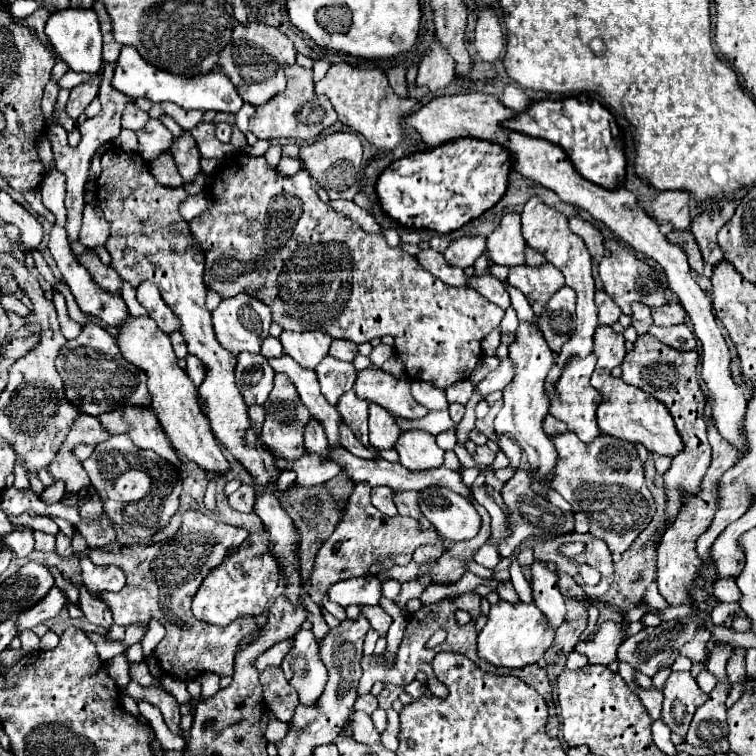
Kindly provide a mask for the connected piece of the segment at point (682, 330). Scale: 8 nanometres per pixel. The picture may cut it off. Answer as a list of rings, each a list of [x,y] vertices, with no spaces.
[[[678,324],[678,326],[670,326],[670,328],[650,326],[648,332],[652,336],[656,336],[660,342],[664,342],[666,346],[672,346],[676,350],[694,350],[696,348],[696,338],[688,324]]]

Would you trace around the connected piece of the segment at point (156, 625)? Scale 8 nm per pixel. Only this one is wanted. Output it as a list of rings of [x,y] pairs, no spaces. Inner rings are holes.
[[[151,619],[148,624],[148,631],[141,640],[142,648],[144,650],[144,661],[148,660],[153,650],[157,647],[159,642],[165,635],[164,627],[157,619]]]

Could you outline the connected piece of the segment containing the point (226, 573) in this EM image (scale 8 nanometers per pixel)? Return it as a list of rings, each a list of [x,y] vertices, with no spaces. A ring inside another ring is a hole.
[[[264,534],[260,540],[248,538],[242,546],[232,548],[220,566],[210,570],[192,600],[192,612],[198,620],[216,626],[228,626],[242,616],[260,616],[274,603],[278,578],[280,566],[270,552],[270,536]]]

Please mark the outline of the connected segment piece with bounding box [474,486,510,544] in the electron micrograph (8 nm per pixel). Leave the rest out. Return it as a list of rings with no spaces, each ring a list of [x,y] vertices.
[[[484,486],[474,490],[474,498],[488,510],[490,518],[492,518],[492,534],[490,534],[490,544],[500,544],[510,536],[510,530],[506,526],[506,514],[500,510],[500,506],[486,494]]]

